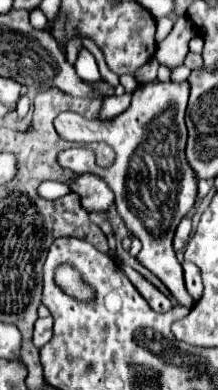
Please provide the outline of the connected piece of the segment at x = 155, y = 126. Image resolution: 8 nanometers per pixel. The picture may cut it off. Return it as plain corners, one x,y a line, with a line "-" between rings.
149,82
135,88
133,102
121,116
113,120
87,120
75,112
63,112
55,118
55,130
61,138
71,142
107,142
111,148
115,148
115,162
107,168
99,168
93,162
93,152
79,148
61,152
59,164
77,174
93,172
109,184
109,188
115,192
119,216
143,244
143,252
137,254
137,260
167,286
171,296
181,306
191,308
195,300
185,290
183,268
173,250
175,228
197,202
197,174
185,160
187,98
187,82

